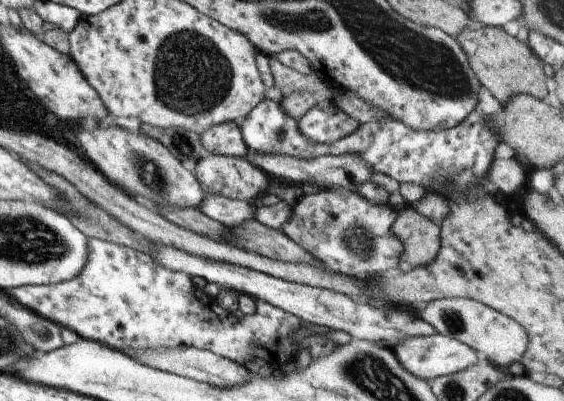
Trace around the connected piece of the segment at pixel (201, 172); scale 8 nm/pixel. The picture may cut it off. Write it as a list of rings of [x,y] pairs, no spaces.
[[[207,153],[195,161],[192,173],[206,193],[246,203],[258,200],[267,188],[265,173],[243,156],[232,158]]]

